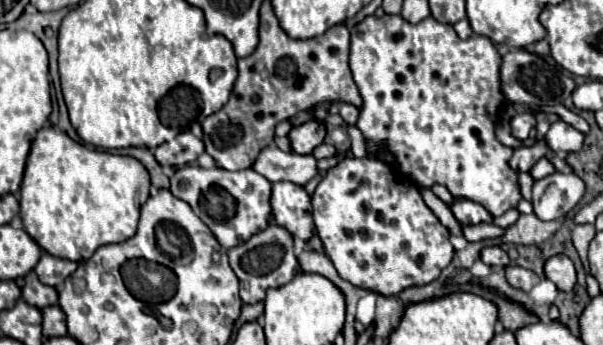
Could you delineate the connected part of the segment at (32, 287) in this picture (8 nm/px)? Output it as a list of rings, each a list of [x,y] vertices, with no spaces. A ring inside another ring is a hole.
[[[31,271],[25,277],[25,287],[23,287],[23,299],[31,305],[35,305],[37,309],[45,309],[49,305],[55,305],[59,299],[59,293],[55,287],[47,287],[45,283],[39,283],[39,277],[35,275],[35,271]]]

